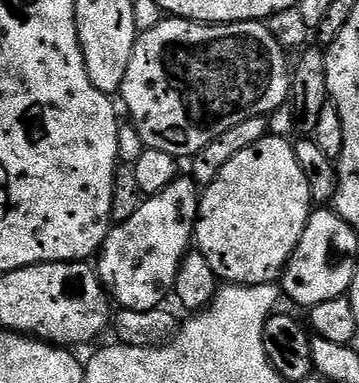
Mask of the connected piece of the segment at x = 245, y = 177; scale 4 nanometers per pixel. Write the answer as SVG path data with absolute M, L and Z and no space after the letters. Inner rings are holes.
M269 134L261 138L261 142L253 142L253 146L241 150L237 158L229 158L215 181L202 189L193 244L205 256L220 281L229 284L274 284L282 277L293 250L297 250L297 242L301 242L301 234L305 234L312 211L309 182L305 182L301 162L297 162L294 143Z

